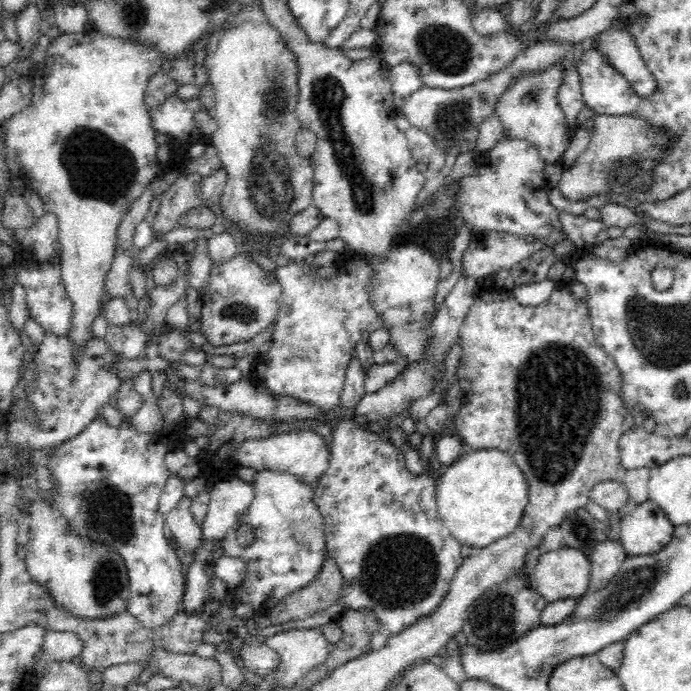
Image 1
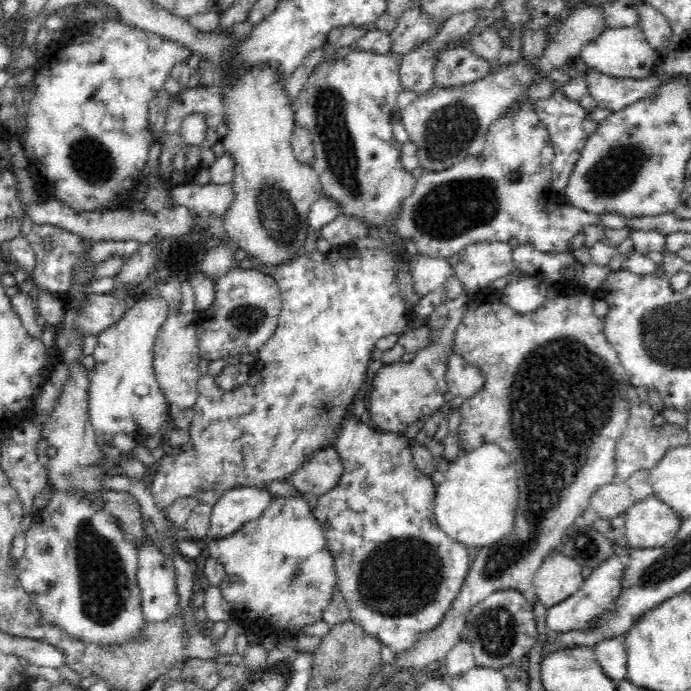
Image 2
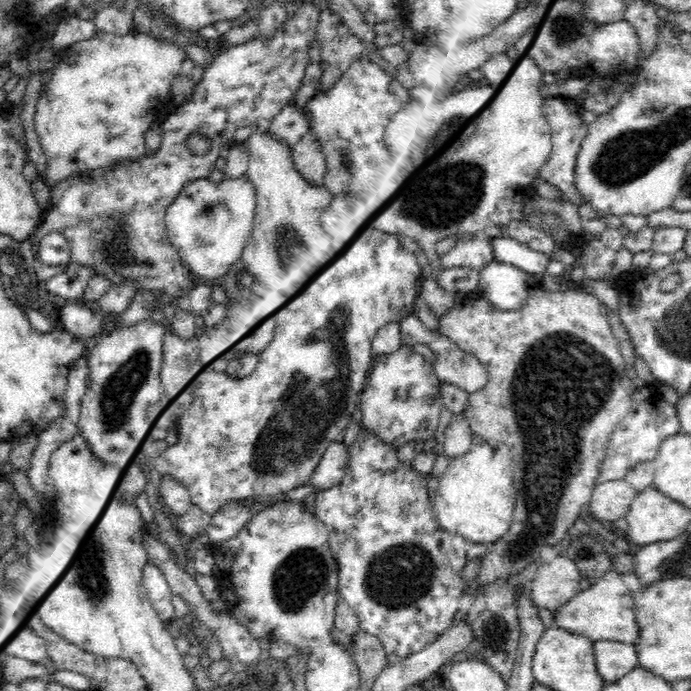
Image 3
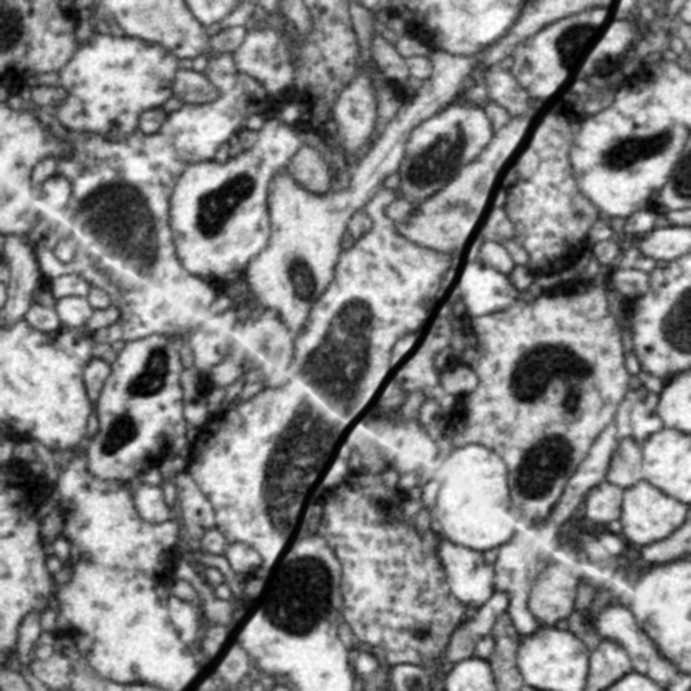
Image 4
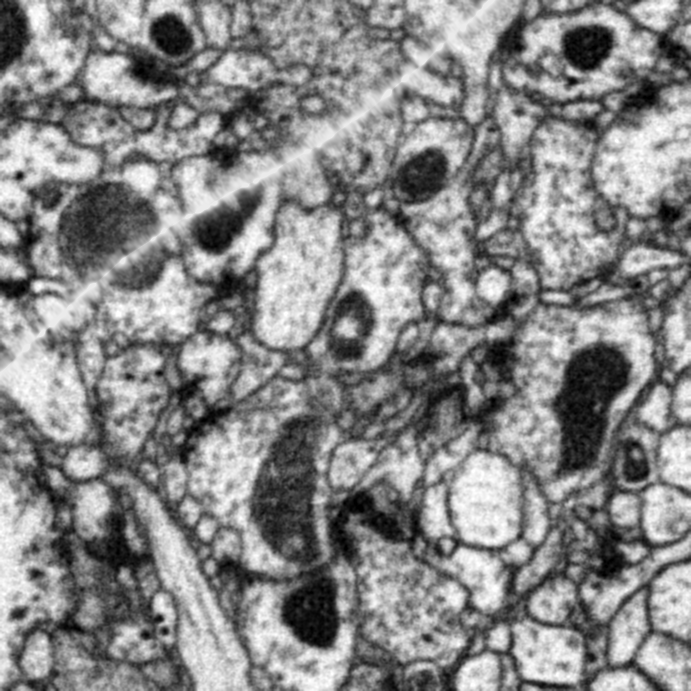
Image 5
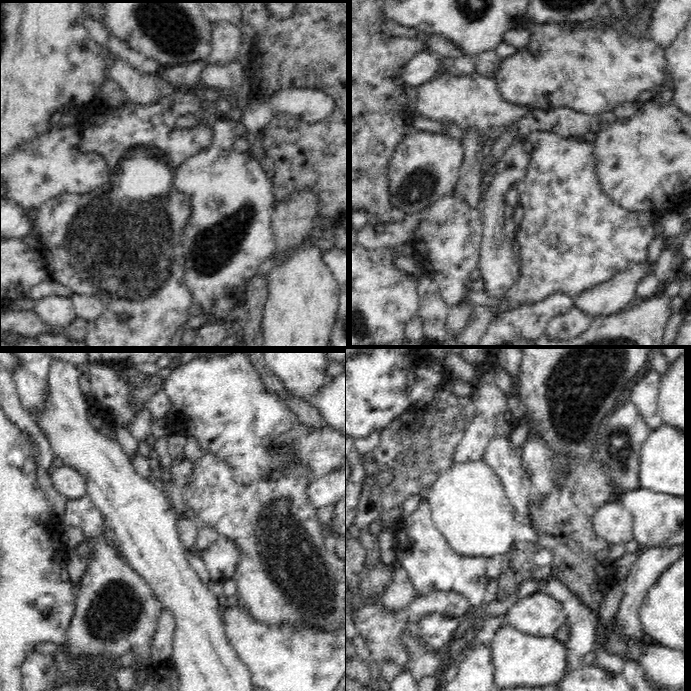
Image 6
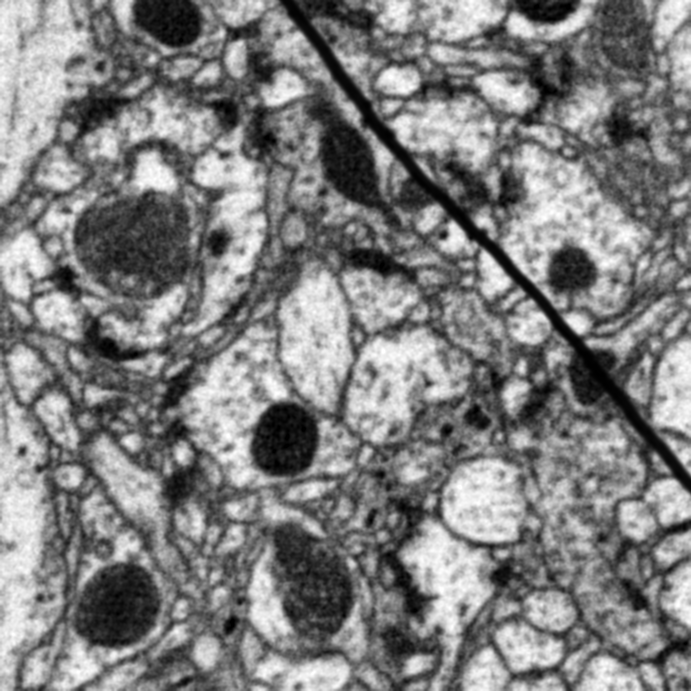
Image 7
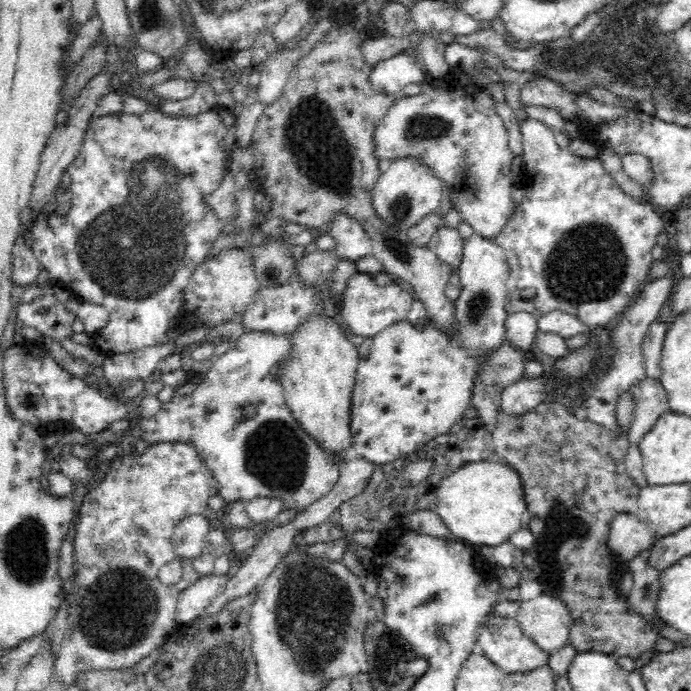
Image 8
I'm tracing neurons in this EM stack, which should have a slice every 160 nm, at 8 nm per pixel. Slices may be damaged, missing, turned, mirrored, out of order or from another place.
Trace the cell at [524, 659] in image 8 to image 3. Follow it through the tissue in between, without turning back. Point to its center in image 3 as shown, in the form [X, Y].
[566, 663]

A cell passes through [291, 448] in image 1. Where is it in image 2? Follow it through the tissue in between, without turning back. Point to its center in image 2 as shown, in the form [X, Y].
[317, 477]

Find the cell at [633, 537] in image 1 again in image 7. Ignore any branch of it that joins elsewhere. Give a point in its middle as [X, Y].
[678, 501]

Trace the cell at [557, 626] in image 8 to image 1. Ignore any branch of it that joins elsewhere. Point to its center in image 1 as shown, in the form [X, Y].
[562, 575]

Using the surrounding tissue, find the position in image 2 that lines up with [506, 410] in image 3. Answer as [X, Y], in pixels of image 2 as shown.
[509, 418]

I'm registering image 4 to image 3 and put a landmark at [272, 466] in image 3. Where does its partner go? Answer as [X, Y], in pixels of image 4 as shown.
[288, 482]

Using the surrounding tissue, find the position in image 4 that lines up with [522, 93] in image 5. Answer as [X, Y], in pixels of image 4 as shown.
[526, 102]

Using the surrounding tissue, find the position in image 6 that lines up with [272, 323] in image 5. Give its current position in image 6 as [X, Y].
[267, 330]

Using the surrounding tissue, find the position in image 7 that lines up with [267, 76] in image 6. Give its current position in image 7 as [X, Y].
[279, 63]

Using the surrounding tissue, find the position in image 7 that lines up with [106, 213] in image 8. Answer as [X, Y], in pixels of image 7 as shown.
[112, 208]

